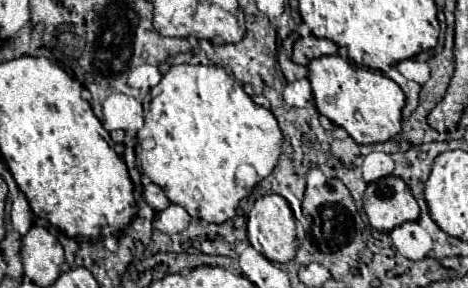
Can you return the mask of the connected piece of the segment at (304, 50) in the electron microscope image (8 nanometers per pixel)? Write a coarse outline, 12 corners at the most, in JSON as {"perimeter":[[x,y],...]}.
{"perimeter":[[299,37],[293,45],[293,63],[309,65],[323,55],[335,55],[329,39]]}

